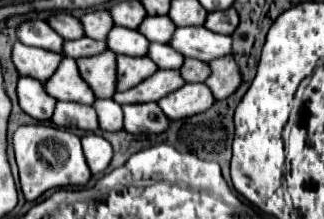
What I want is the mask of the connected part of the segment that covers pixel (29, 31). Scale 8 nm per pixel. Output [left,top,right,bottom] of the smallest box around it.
[17,19,65,53]

